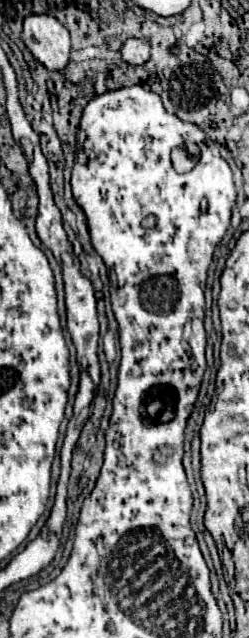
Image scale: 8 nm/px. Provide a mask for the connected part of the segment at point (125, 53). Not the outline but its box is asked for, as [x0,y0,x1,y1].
[121,38,149,66]

